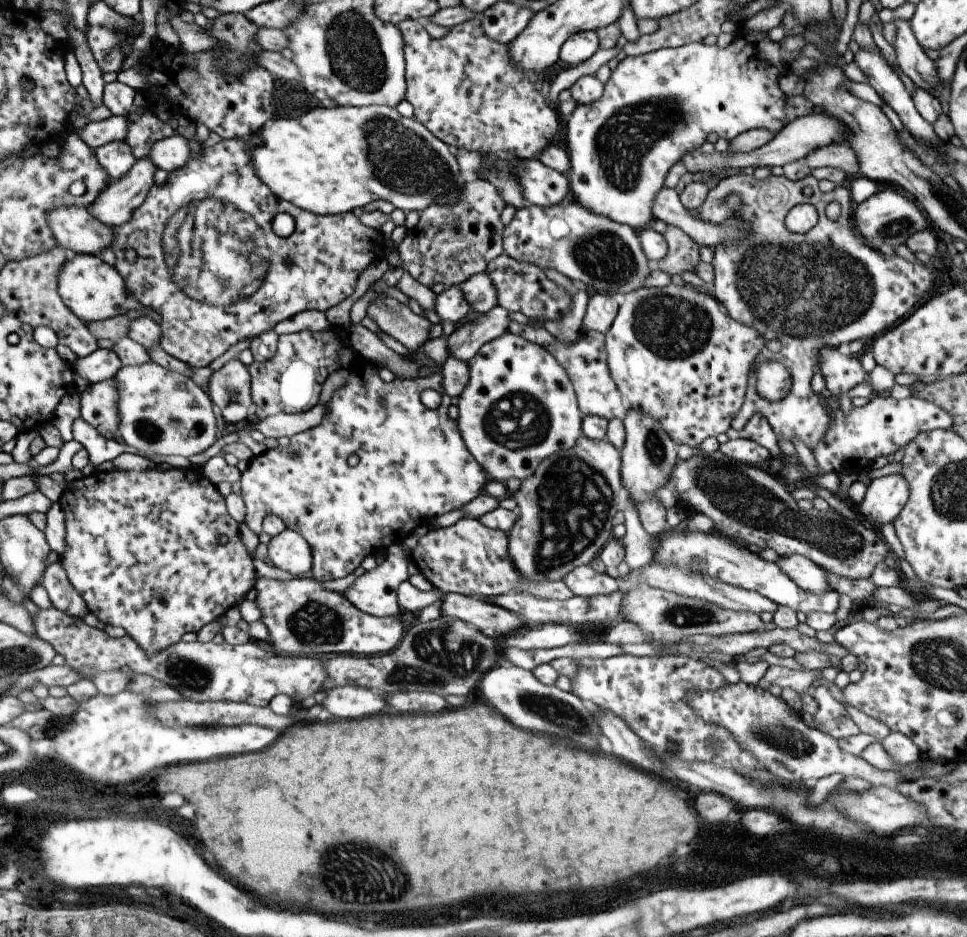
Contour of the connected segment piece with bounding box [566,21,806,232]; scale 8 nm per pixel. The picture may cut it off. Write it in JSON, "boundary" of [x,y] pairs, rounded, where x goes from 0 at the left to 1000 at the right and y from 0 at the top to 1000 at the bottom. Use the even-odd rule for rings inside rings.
{"boundary":[[[764,23],[763,37],[752,52],[743,50],[732,50],[727,46],[713,46],[705,50],[688,50],[672,57],[664,59],[649,58],[646,64],[639,68],[639,72],[626,90],[626,96],[623,104],[611,110],[610,112],[596,112],[596,116],[592,120],[587,132],[585,132],[585,154],[587,154],[587,162],[589,162],[589,180],[588,180],[588,199],[589,207],[594,213],[601,218],[603,222],[609,223],[615,228],[628,232],[637,238],[647,239],[658,248],[670,242],[674,233],[674,220],[676,211],[687,200],[687,191],[691,181],[701,174],[711,162],[724,157],[731,152],[732,143],[741,143],[744,146],[757,150],[761,145],[776,140],[777,138],[793,138],[802,141],[815,132],[812,121],[811,111],[813,104],[805,91],[805,83],[810,77],[816,75],[818,64],[827,61],[826,55],[834,45],[827,43],[828,38],[812,38],[810,43],[802,46],[794,41],[793,36],[786,34],[778,34],[768,29],[768,23]]]}

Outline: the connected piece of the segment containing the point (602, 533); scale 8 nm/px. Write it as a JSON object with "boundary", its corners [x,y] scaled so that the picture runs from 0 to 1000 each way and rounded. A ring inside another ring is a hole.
{"boundary":[[[603,464],[593,478],[560,491],[552,506],[540,512],[536,524],[526,527],[536,538],[535,557],[526,571],[526,596],[535,608],[550,620],[579,620],[595,605],[609,603],[634,572],[643,521],[642,482],[628,470],[608,469]]]}

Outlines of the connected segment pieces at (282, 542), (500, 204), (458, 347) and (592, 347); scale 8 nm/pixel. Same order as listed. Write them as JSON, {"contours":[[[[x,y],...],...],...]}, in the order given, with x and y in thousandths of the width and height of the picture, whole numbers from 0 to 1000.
{"contours":[[[[295,565],[281,573],[277,581],[277,590],[283,605],[295,608],[304,616],[323,609],[323,585],[314,573],[302,565]]],[[[499,191],[482,194],[479,207],[468,218],[445,218],[433,227],[433,237],[428,243],[422,244],[420,254],[410,261],[416,275],[416,288],[435,302],[446,307],[449,303],[458,303],[461,306],[479,303],[489,293],[501,291],[505,282],[522,270],[520,267],[520,247],[518,228],[523,218],[518,206],[506,193]]],[[[514,326],[498,339],[482,344],[463,360],[464,379],[484,387],[506,364],[526,353],[526,334]]],[[[603,352],[599,363],[590,367],[582,367],[575,363],[570,369],[563,370],[585,397],[590,412],[595,417],[597,433],[601,444],[617,443],[618,445],[644,448],[648,444],[649,433],[645,429],[640,415],[633,404],[626,369],[626,356]]]]}

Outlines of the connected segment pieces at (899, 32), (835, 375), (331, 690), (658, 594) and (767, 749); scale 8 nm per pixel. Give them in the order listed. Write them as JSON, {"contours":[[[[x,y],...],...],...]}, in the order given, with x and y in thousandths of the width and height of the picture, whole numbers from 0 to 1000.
{"contours":[[[[927,21],[923,26],[927,28],[927,37],[922,49],[935,79],[959,98],[966,93],[972,93],[971,85],[968,85],[966,65],[951,50],[940,21]]],[[[851,372],[847,383],[847,396],[852,401],[854,414],[865,423],[876,420],[888,410],[901,408],[889,385],[869,378],[866,372]]],[[[357,731],[337,734],[335,756],[347,766],[374,766],[395,760],[398,745],[378,734]]],[[[664,624],[646,632],[644,641],[645,663],[659,666],[668,676],[674,677],[676,684],[695,686],[704,680],[717,678],[748,679],[778,676],[789,671],[790,665],[783,654],[747,650],[740,645],[716,639],[694,631]]],[[[764,727],[762,730],[752,729],[743,735],[716,735],[708,742],[711,755],[728,772],[749,777],[762,793],[762,796],[774,803],[786,816],[791,819],[798,827],[811,834],[842,836],[849,830],[860,826],[868,826],[873,831],[884,829],[893,832],[903,839],[915,838],[925,842],[935,830],[923,823],[910,823],[897,815],[889,807],[883,807],[868,798],[868,793],[857,784],[852,784],[844,778],[838,778],[828,768],[808,744],[799,743],[794,736],[788,735],[784,730],[771,730]]]]}

